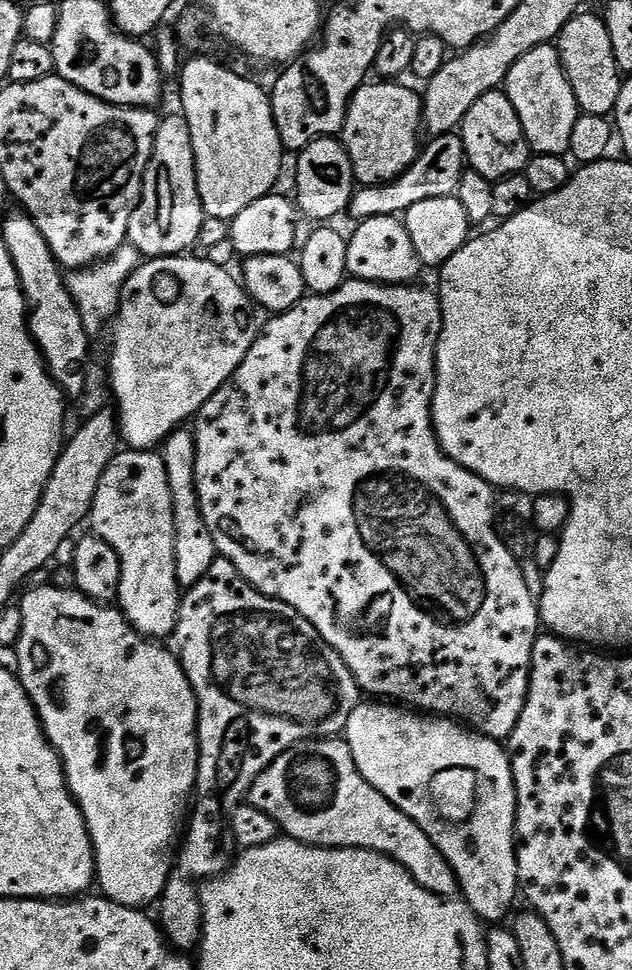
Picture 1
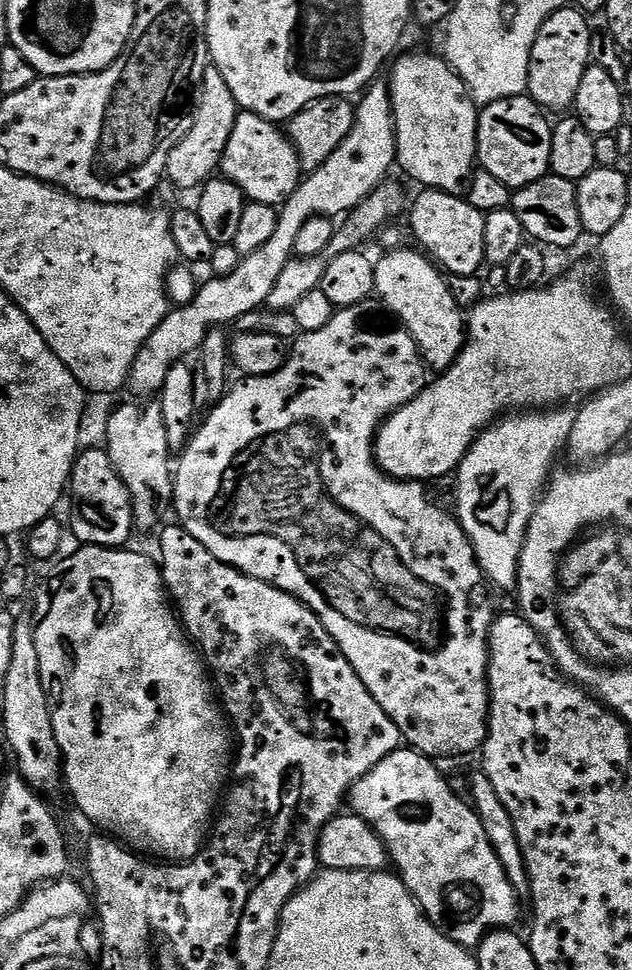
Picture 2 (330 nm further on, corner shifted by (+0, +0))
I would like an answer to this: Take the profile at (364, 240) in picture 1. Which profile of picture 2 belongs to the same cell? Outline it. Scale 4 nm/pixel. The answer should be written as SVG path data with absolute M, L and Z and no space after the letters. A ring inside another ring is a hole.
M410 248L385 251L384 257L375 261L375 295L416 339L425 365L439 374L456 361L464 348L466 316L450 290L445 273L423 251L411 252Z

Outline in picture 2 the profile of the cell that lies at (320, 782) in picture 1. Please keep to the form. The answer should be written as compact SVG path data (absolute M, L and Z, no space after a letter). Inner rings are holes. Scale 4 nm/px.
M401 746L392 752L386 758L382 758L382 762L378 762L378 766L374 766L374 770L370 770L370 774L366 774L360 781L352 787L350 793L351 811L362 817L365 822L372 827L375 832L382 838L382 842L388 848L389 861L396 864L395 871L398 873L400 880L408 891L412 893L420 909L424 911L424 915L428 917L437 930L442 934L446 934L446 938L450 938L454 942L458 942L463 948L475 950L479 948L485 936L493 930L508 930L513 927L512 924L520 916L520 900L521 897L514 890L514 886L510 882L510 878L506 878L506 870L502 870L502 862L498 858L498 854L494 854L494 846L490 846L490 838L486 838L486 830L482 830L482 822L478 818L478 814L473 810L471 803L463 795L459 796L454 789L448 785L448 780L442 773L436 769L437 761L431 756L423 756L421 752L417 752L408 746Z

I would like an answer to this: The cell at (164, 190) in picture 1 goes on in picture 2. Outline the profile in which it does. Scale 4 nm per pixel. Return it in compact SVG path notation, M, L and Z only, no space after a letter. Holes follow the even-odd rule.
M209 66L204 72L204 81L200 84L200 91L196 94L196 107L192 114L192 125L186 134L186 138L182 138L182 142L178 142L178 146L174 146L174 150L170 150L170 158L166 169L167 179L172 179L180 188L195 188L208 183L217 175L220 159L226 150L226 142L230 138L230 130L234 130L234 122L238 115L238 105L234 98L234 90L230 90L230 86L226 86L226 78L222 78L222 74L214 66Z

